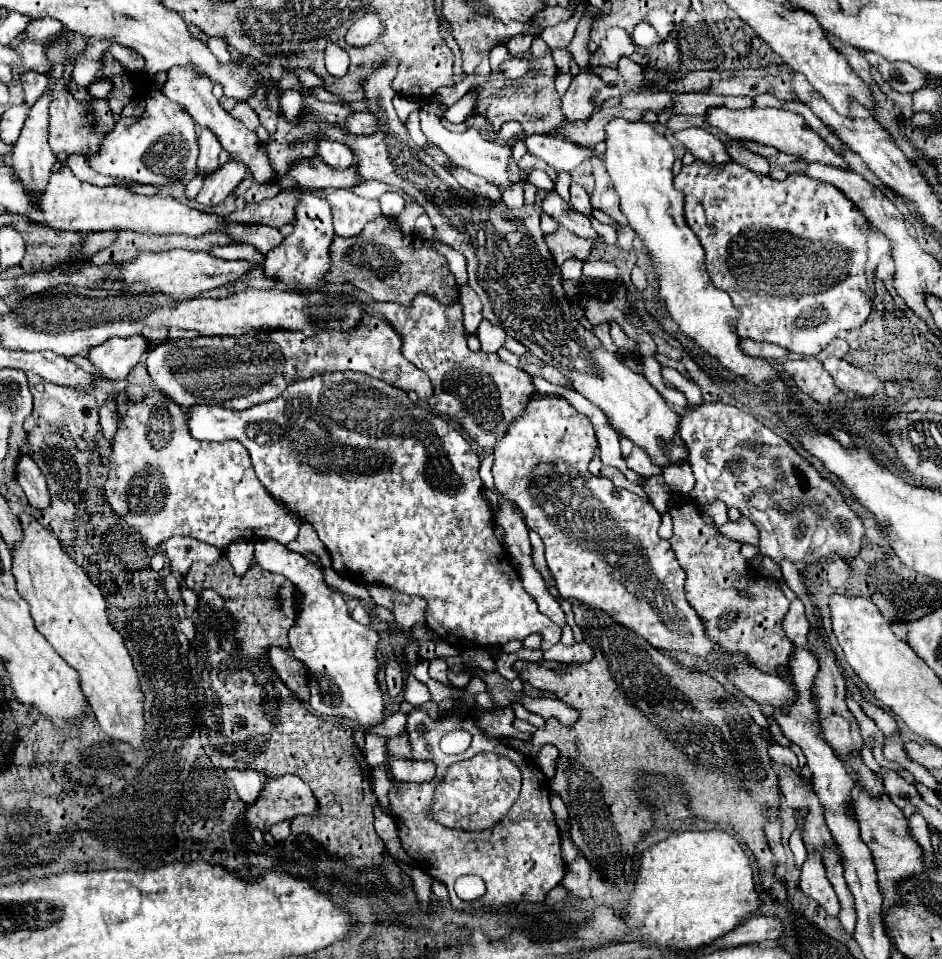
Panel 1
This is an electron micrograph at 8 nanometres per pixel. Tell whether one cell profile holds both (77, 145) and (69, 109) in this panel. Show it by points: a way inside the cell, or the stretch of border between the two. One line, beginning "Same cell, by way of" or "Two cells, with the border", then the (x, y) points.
Same cell, by way of (72, 127)

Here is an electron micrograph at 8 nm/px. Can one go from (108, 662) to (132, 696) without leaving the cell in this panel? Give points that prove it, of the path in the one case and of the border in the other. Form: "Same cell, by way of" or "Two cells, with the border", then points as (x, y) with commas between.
Same cell, by way of (121, 681)

